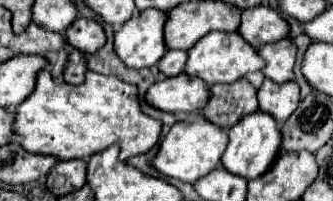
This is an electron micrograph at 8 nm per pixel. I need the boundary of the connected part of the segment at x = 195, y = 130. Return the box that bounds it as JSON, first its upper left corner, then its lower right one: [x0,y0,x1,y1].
[150,113,228,183]

